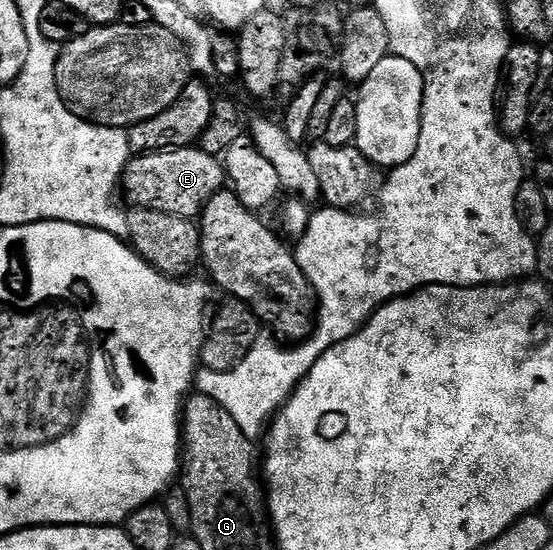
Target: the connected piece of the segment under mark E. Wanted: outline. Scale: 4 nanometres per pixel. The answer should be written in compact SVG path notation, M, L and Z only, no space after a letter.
M190 147L188 149L169 149L165 153L142 153L140 155L134 156L130 160L129 166L126 167L123 174L123 193L125 189L125 197L133 205L138 205L139 208L145 209L141 211L148 211L153 215L164 215L167 217L187 217L190 219L200 218L201 210L204 209L205 204L213 198L216 193L222 192L226 188L227 178L225 176L224 164L218 158L212 157L204 153L200 147Z

